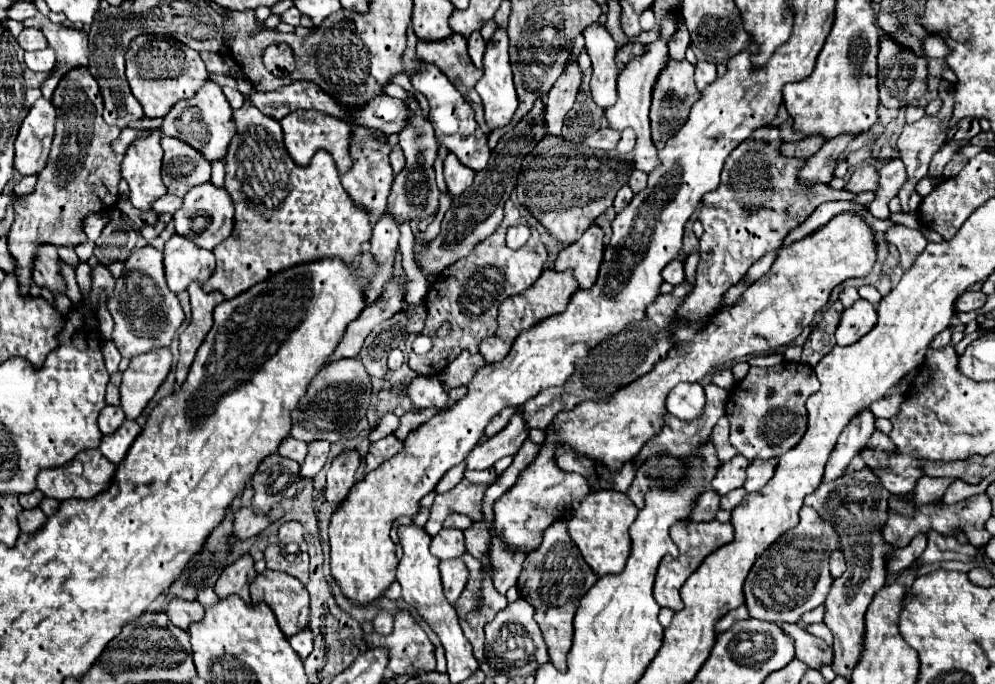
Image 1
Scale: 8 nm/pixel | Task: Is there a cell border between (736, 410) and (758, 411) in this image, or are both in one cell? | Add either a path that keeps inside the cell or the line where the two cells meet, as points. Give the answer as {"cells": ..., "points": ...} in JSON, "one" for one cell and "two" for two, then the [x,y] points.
{"cells":"one","points":[[747,411]]}

